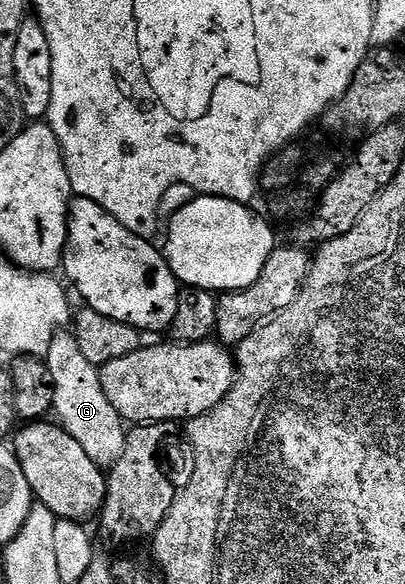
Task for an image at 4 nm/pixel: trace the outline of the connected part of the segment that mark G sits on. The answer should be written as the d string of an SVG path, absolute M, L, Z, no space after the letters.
M71 332L55 334L45 361L55 385L53 414L58 424L85 448L86 455L93 463L102 468L117 464L117 460L121 460L121 452L125 452L128 427L117 408L109 404L105 388L101 388L99 367L89 364L88 358L81 353L81 348L77 348L77 340Z

